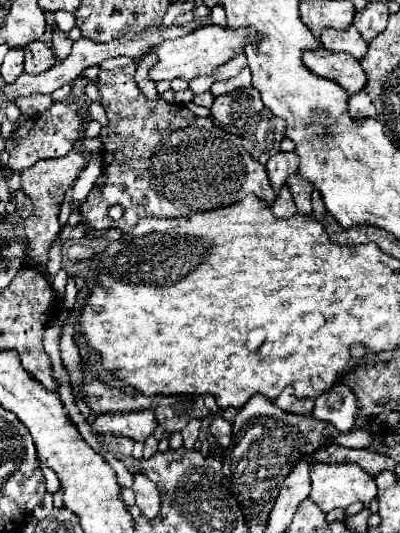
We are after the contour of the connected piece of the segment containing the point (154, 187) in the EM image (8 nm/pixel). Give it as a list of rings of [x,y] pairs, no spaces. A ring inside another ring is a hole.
[[[128,64],[126,68],[120,70],[100,72],[100,84],[98,84],[100,104],[106,108],[108,114],[108,126],[104,126],[100,132],[102,174],[106,182],[102,188],[94,186],[88,198],[82,204],[78,204],[84,226],[88,226],[90,230],[118,228],[124,234],[128,234],[128,230],[132,230],[132,226],[136,226],[140,218],[146,216],[176,218],[190,212],[230,206],[242,200],[246,194],[254,194],[266,200],[268,204],[274,202],[276,192],[270,186],[266,168],[244,150],[240,136],[228,134],[222,126],[216,126],[212,118],[194,116],[182,104],[170,104],[162,98],[148,100],[138,88],[138,82],[134,80],[134,72],[136,72],[136,64]],[[114,204],[120,204],[124,210],[120,220],[112,220],[108,216],[108,210]]]

